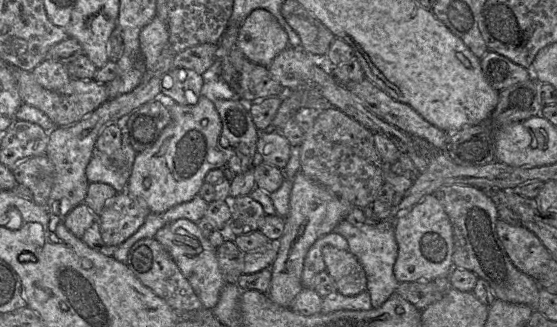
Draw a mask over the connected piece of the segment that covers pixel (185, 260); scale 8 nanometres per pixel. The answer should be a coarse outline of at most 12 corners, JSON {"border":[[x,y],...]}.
{"border":[[179,219],[154,239],[170,254],[203,307],[226,281],[216,248],[197,223]]}

